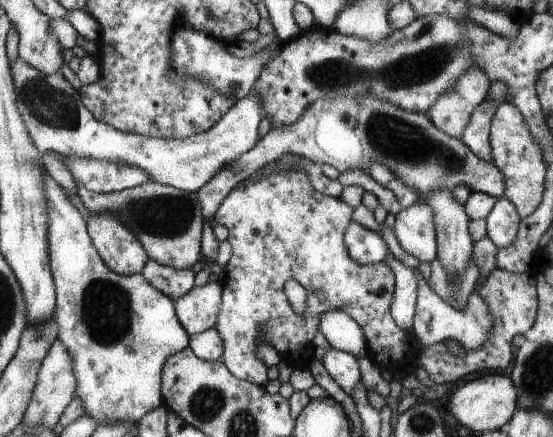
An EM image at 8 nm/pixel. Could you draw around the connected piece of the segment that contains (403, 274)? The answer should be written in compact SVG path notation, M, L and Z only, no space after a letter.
M387 256L387 264L393 270L395 286L393 286L393 298L389 312L395 320L395 324L403 330L413 330L413 316L415 316L415 304L417 304L417 278L411 268L405 268L401 262L397 262L393 256Z

